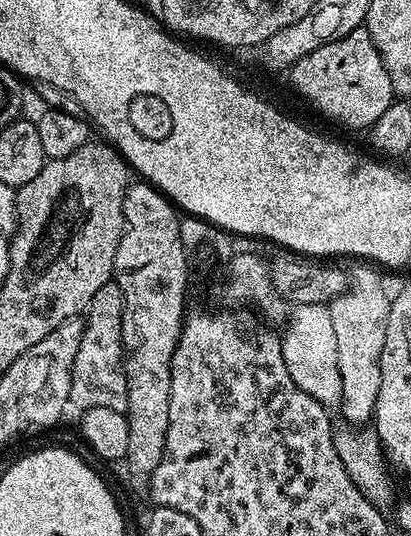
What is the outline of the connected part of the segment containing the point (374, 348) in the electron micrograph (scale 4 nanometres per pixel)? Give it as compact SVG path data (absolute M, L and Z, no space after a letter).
M354 264L358 266L349 267L349 289L346 289L338 298L332 299L328 303L330 312L330 319L332 320L332 332L336 332L336 344L338 345L338 371L340 372L340 380L342 381L342 397L340 399L342 406L342 414L348 421L354 424L369 423L373 417L374 405L376 404L376 396L380 392L380 384L382 377L380 376L380 356L384 352L384 336L386 335L386 325L388 324L388 312L390 311L390 299L392 297L391 291L386 291L386 286L382 283L382 278L377 274L375 267L370 264Z

